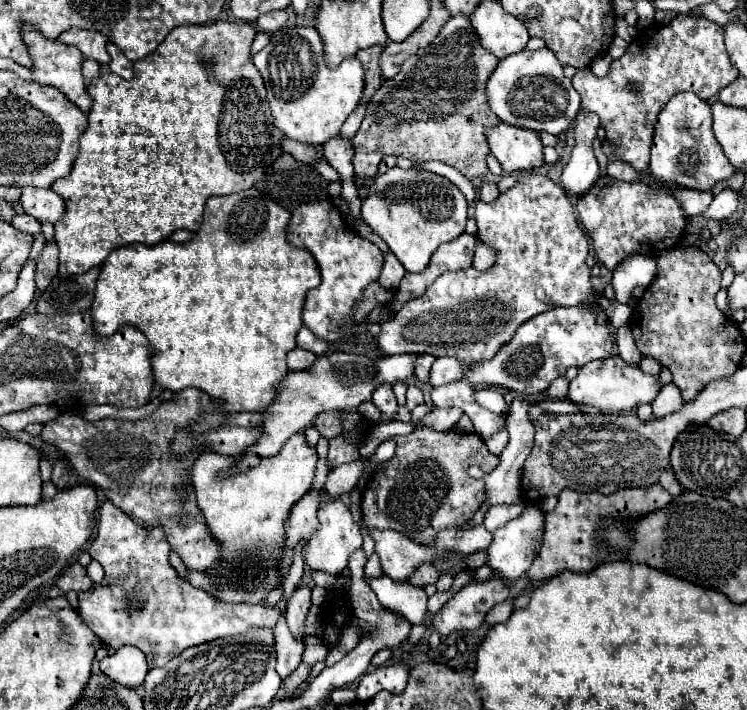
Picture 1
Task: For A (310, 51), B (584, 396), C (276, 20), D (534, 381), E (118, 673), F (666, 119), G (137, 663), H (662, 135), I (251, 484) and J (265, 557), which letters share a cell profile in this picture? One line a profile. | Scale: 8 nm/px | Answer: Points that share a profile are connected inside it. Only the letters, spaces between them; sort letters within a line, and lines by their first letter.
A
B
C
D
E G
F H
I J

